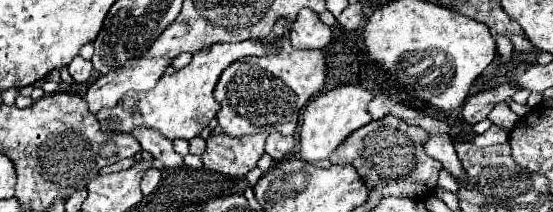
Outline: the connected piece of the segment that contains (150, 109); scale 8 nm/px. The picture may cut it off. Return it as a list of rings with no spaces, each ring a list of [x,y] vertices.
[[[286,23],[274,25],[274,31],[268,37],[262,39],[250,39],[250,41],[240,41],[240,43],[214,43],[206,47],[206,51],[198,51],[198,55],[192,57],[192,63],[174,75],[164,75],[158,85],[150,91],[130,91],[122,99],[124,103],[118,103],[114,109],[102,109],[98,113],[102,131],[112,131],[112,133],[132,133],[134,127],[150,127],[166,135],[168,139],[192,139],[196,137],[208,121],[216,115],[218,103],[214,99],[214,87],[222,75],[222,71],[242,59],[242,57],[262,57],[266,53],[278,53],[278,39],[286,37]]]

